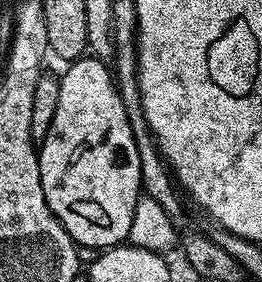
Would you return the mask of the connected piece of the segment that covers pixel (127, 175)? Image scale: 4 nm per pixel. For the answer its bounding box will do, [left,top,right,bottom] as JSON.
[38,56,141,247]

